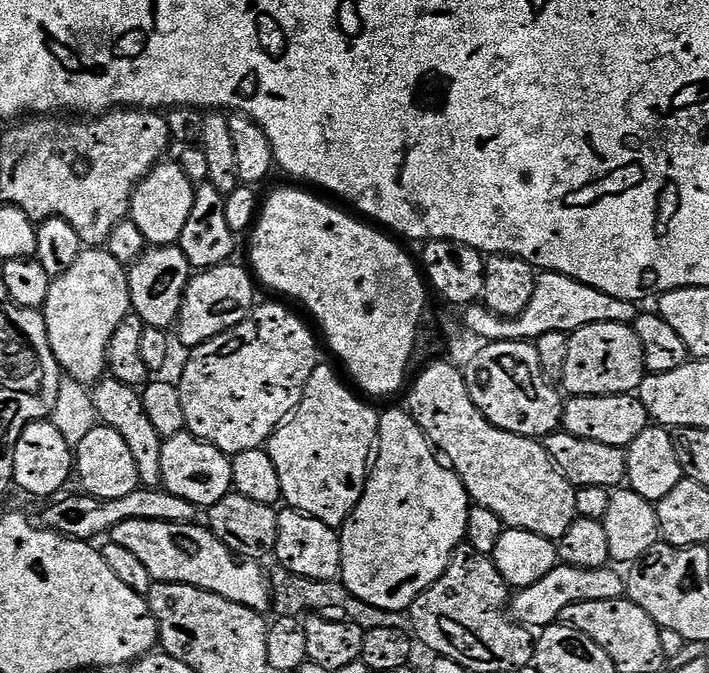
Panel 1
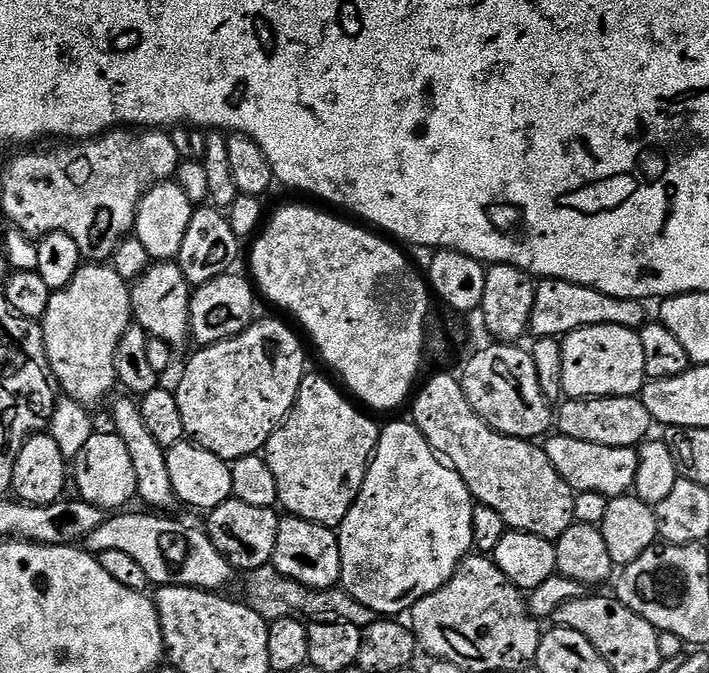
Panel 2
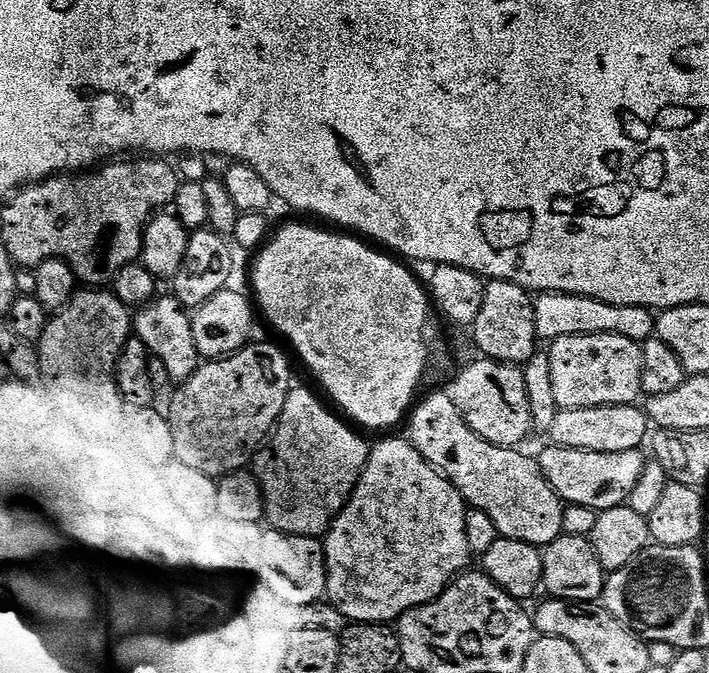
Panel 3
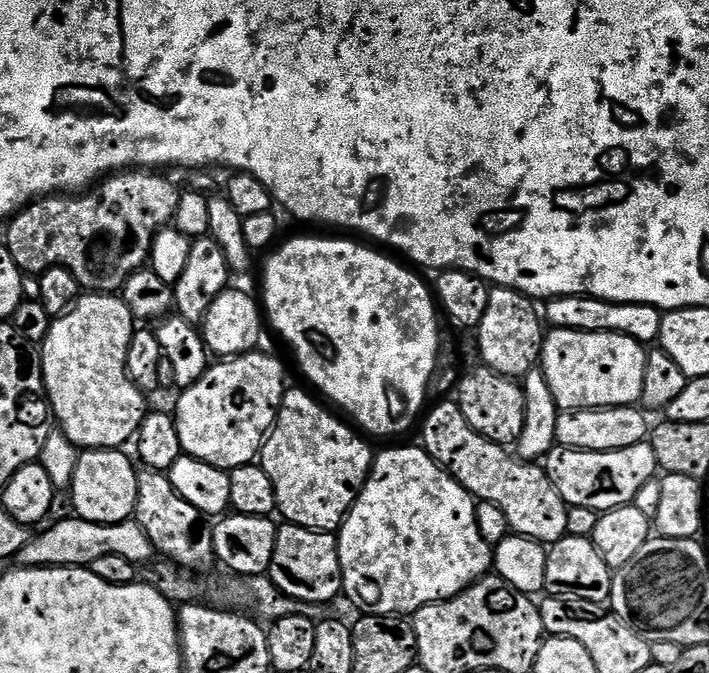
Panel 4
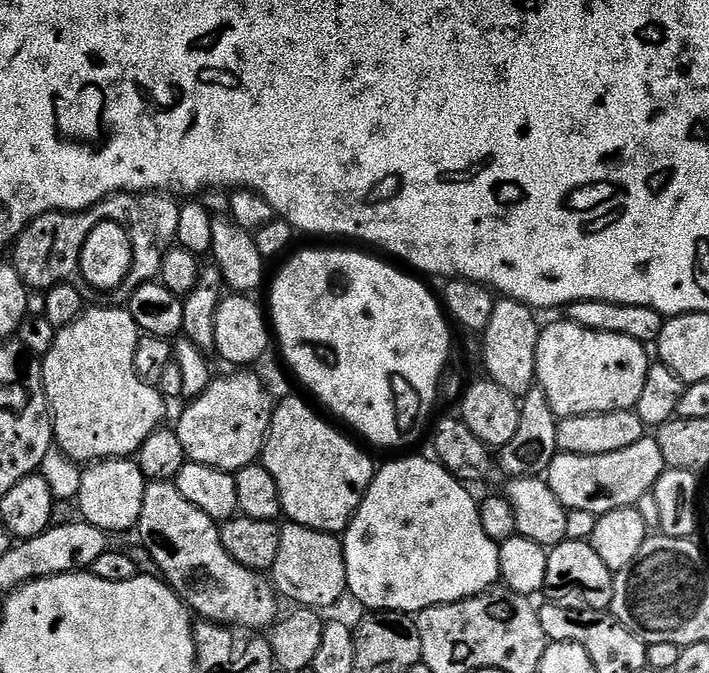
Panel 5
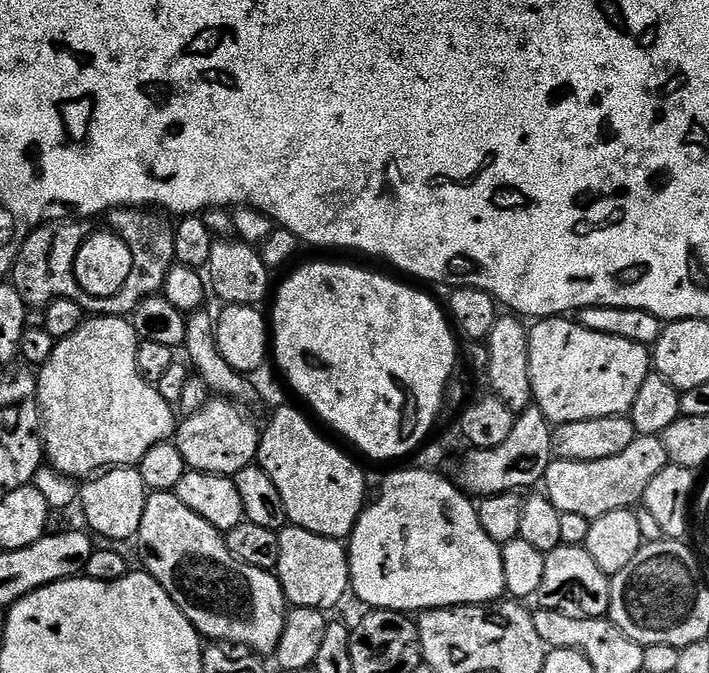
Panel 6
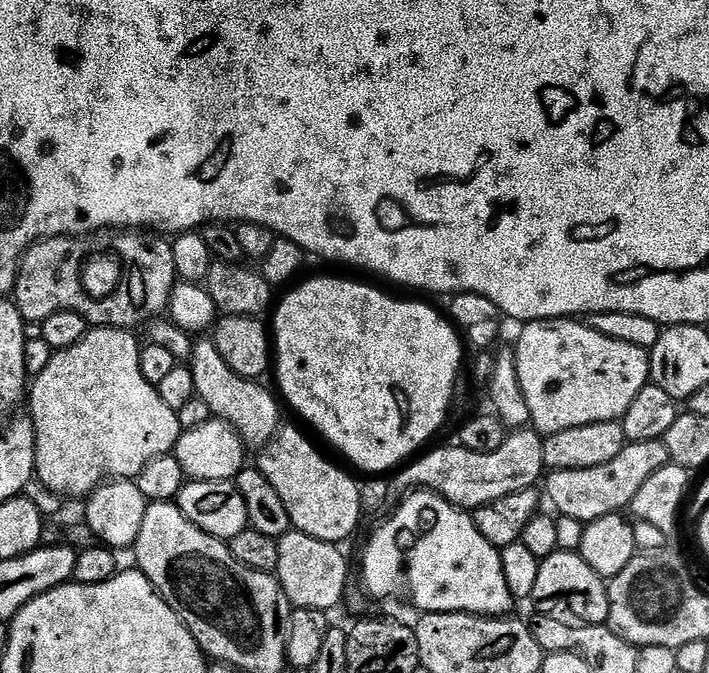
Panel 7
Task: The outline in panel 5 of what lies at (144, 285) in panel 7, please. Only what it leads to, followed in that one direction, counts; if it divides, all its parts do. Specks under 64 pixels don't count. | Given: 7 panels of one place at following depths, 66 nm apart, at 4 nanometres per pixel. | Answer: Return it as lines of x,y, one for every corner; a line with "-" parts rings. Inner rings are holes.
121,192
105,197
85,212
47,212
45,216
37,216
36,219
31,220
31,222
21,230
20,235
17,236
14,241
14,247
11,249
11,252
13,252
12,257
10,257
10,263
12,267
16,269
16,273
19,274
24,283
24,287
29,290
35,290
35,288
47,290
64,281
75,281
78,273
77,257
74,255
74,246
78,246
83,242
92,227
97,226
101,221
108,220
114,221
114,223
118,223
125,227
132,250
135,273
137,274
138,272
141,275
140,278
144,280
155,279
159,275
161,262
164,257
163,251
159,251
160,240
166,238
170,240
176,235
178,214
180,213
181,205
179,203
175,204
173,200
175,199
167,193

